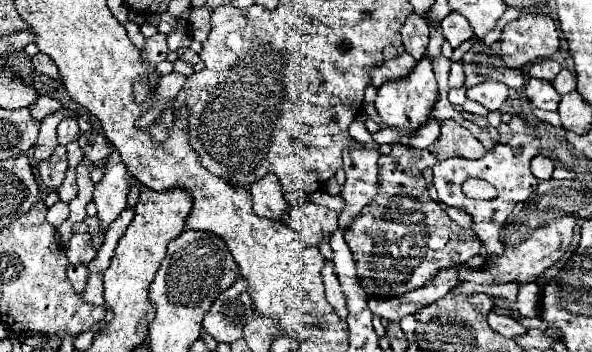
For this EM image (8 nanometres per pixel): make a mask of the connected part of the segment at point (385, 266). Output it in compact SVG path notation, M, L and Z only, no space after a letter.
M443 121L439 139L427 149L401 149L395 143L389 155L381 155L379 191L369 205L351 221L345 241L355 257L357 273L365 277L367 293L407 293L435 277L437 271L463 265L481 251L481 241L471 229L459 227L431 197L425 187L423 169L451 157L479 159L485 155L479 143L465 127L455 121Z

